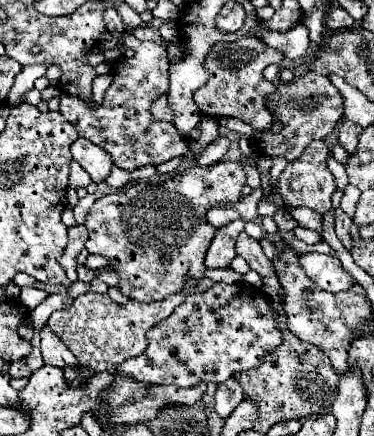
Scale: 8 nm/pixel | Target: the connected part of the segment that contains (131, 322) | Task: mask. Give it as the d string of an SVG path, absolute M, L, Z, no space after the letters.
M188 277L182 291L170 295L164 301L154 301L154 303L128 301L126 305L114 303L108 295L98 295L88 291L76 297L68 309L52 313L47 324L64 341L64 345L68 345L68 349L74 353L80 369L88 367L94 373L108 371L114 375L120 363L124 363L128 357L140 355L148 347L148 339L146 339L148 329L164 321L182 301L186 301L188 295L196 293L196 287L198 287L198 281Z

